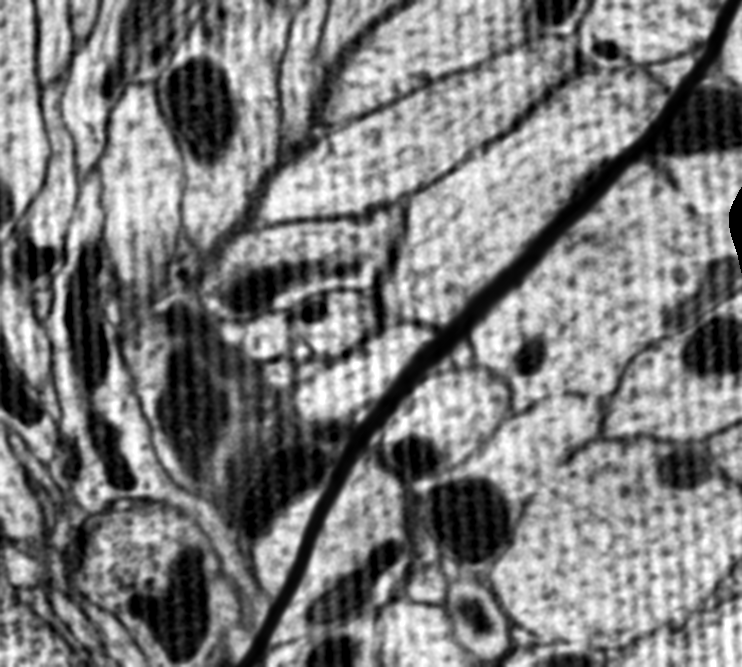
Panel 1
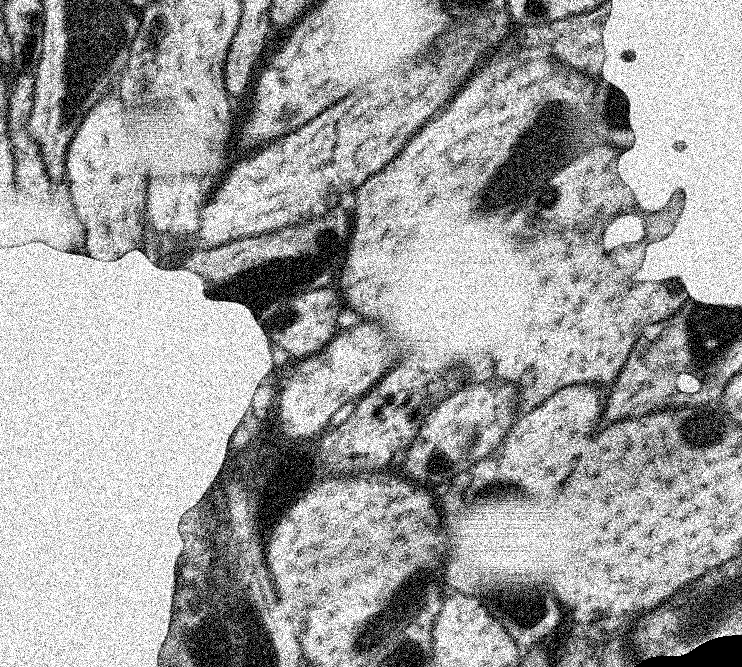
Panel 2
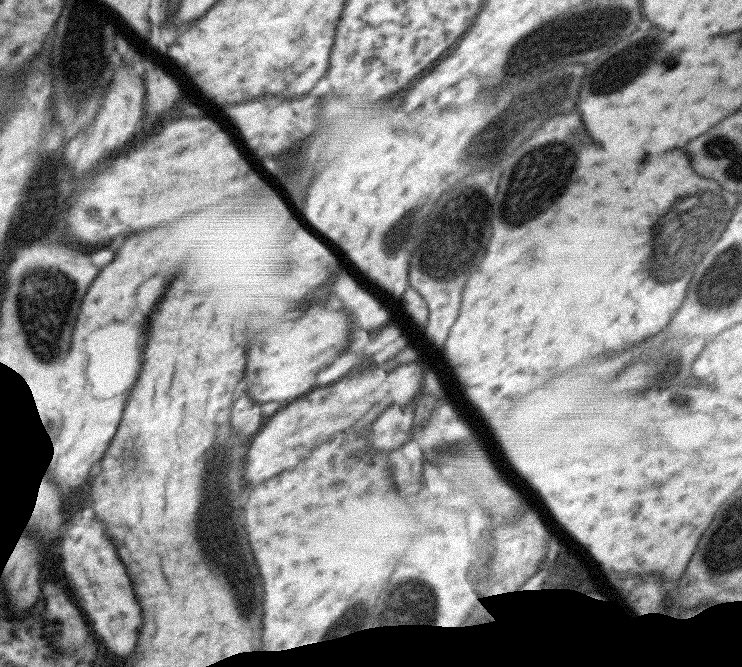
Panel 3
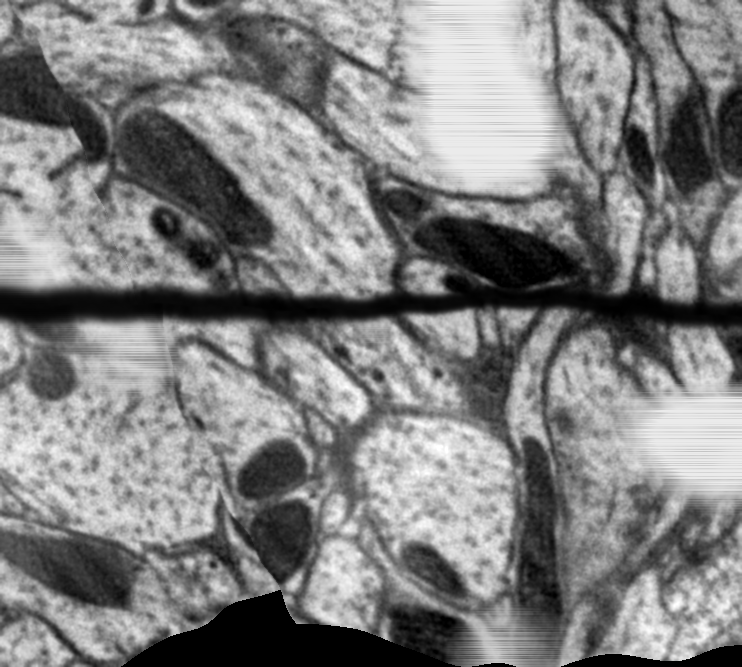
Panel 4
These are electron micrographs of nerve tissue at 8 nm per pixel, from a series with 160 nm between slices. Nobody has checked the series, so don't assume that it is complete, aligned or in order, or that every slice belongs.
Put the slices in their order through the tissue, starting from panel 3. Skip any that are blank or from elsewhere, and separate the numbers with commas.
3, 4, 2, 1

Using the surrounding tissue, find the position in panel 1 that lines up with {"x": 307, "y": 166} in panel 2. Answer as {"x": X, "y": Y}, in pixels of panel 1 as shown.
{"x": 345, "y": 167}

